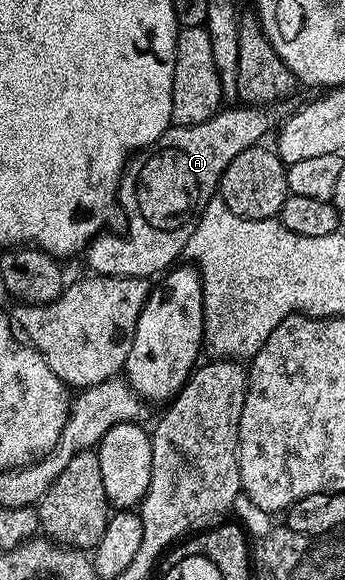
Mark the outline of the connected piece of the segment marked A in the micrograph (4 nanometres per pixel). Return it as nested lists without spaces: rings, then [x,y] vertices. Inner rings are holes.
[[[233,104],[228,108],[222,108],[216,114],[211,116],[211,120],[203,120],[203,124],[195,124],[194,126],[174,126],[170,125],[169,129],[164,130],[155,141],[147,147],[144,152],[137,152],[128,159],[124,174],[121,175],[121,183],[117,185],[117,201],[119,203],[119,210],[125,213],[125,226],[129,231],[120,238],[117,234],[109,234],[110,232],[102,232],[89,243],[87,249],[84,251],[83,259],[90,266],[94,275],[102,274],[103,276],[131,276],[132,278],[144,278],[146,280],[152,279],[152,274],[160,275],[162,272],[168,271],[170,266],[177,260],[175,259],[181,252],[186,249],[189,242],[189,237],[193,235],[195,228],[201,214],[205,211],[205,205],[209,203],[210,199],[215,196],[221,184],[221,177],[227,168],[227,164],[231,164],[231,160],[235,160],[235,156],[239,156],[239,152],[243,152],[247,148],[258,145],[262,141],[261,137],[268,132],[273,126],[273,118],[268,114],[268,109],[262,108],[257,104]]]

